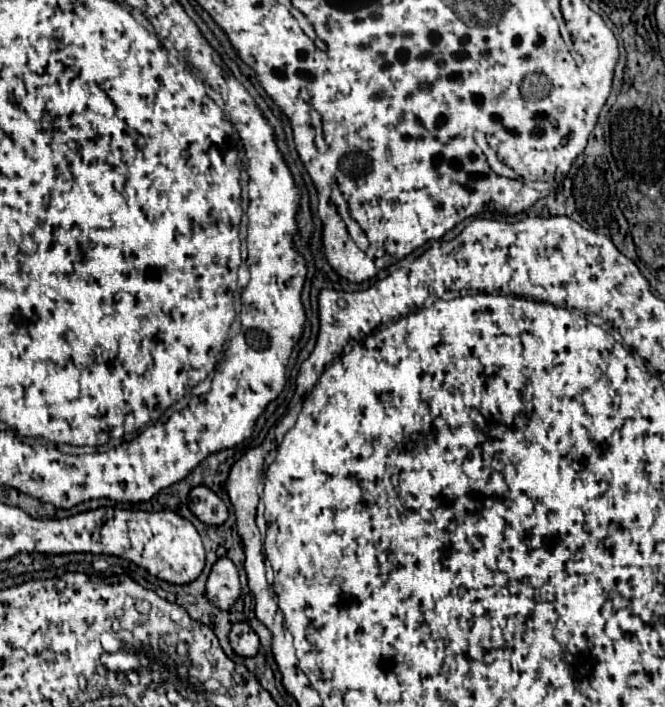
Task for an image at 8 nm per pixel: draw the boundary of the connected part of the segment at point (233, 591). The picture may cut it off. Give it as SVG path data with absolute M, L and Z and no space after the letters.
M222 557L214 563L206 581L206 591L208 599L218 609L228 609L234 605L234 601L240 595L240 579L238 579L238 569L230 559Z

